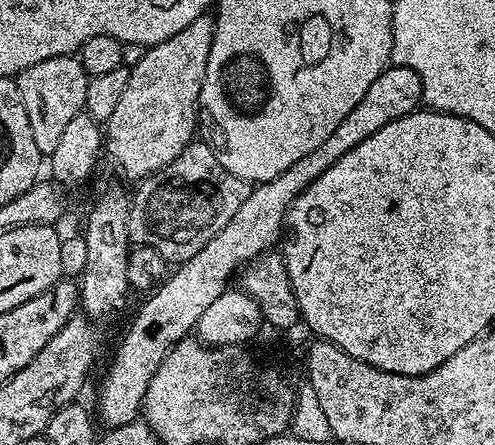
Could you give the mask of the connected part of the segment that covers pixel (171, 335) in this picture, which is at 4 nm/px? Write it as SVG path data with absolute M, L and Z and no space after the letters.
M392 65L385 69L382 75L378 75L378 79L374 79L374 83L370 83L370 91L366 91L358 107L354 107L354 111L350 111L350 115L342 119L334 135L330 135L330 139L326 139L322 147L298 159L298 163L282 171L282 175L259 182L249 192L246 203L238 207L234 219L230 219L230 223L226 223L226 227L222 227L222 231L218 231L218 235L214 235L214 239L210 239L210 243L206 243L202 251L198 251L198 255L179 262L145 296L148 298L133 315L132 322L112 357L112 366L105 371L104 378L100 381L100 398L96 401L95 412L101 426L117 429L141 416L146 387L150 385L150 379L154 377L154 371L158 369L162 359L177 341L195 330L202 319L202 311L206 311L206 307L210 307L210 303L214 303L214 299L218 299L218 295L229 288L231 281L228 280L232 276L233 280L241 267L269 252L275 246L272 244L281 240L284 217L296 196L310 183L314 183L314 179L318 179L318 175L322 175L326 167L338 163L338 159L342 159L346 151L362 143L362 139L374 135L374 131L386 127L386 123L416 112L421 101L422 83L418 75L414 75L414 71L401 65Z

